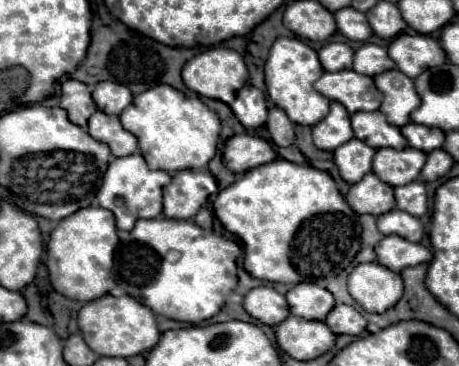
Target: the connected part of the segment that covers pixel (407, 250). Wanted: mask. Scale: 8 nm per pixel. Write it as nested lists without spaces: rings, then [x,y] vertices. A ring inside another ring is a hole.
[[[389,235],[377,243],[377,261],[391,271],[401,271],[419,263],[429,263],[433,253],[421,243],[411,243],[399,235]]]

